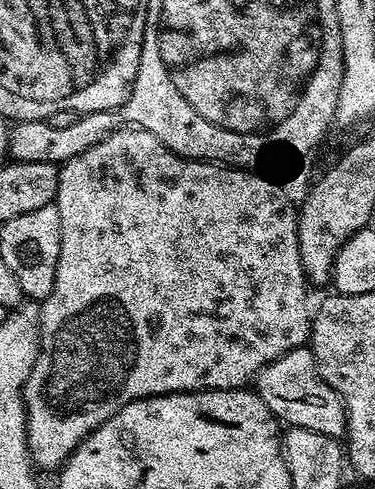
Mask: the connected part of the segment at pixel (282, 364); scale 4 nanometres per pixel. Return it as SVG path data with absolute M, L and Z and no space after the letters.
M312 348L292 349L279 359L275 359L267 367L263 367L255 378L255 392L266 407L273 412L273 416L277 418L278 422L284 423L286 426L294 429L306 429L307 431L319 431L319 435L338 439L346 436L345 408L337 392L319 375L319 367L313 358Z

